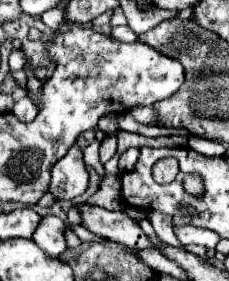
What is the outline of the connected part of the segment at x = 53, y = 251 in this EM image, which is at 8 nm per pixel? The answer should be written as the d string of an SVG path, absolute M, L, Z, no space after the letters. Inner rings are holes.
M43 216L43 226L35 230L33 240L49 258L59 258L67 250L63 230L65 230L63 220L59 220L57 216Z

